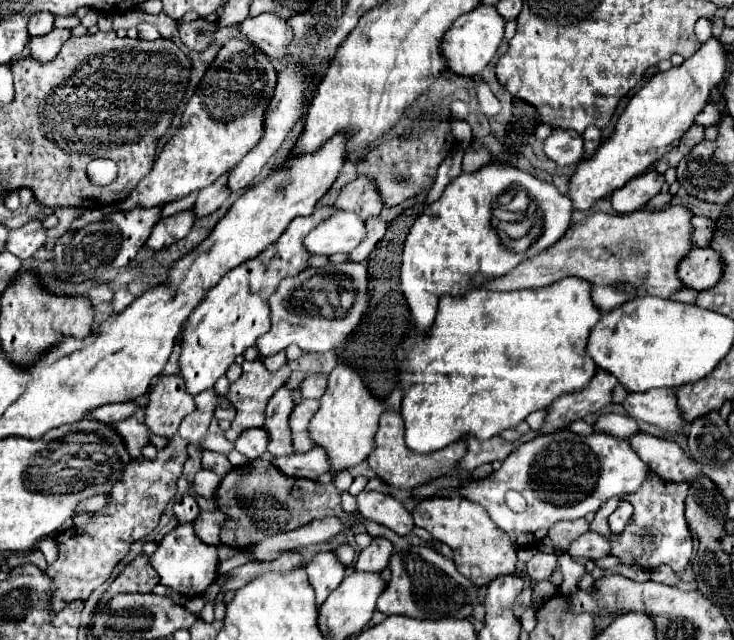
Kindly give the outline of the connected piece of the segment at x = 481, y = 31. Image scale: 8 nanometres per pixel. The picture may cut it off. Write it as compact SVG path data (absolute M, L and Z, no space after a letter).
M478 5L474 11L458 17L452 23L452 27L446 31L444 43L440 43L442 57L446 61L446 69L460 77L478 75L496 55L496 49L504 37L504 25L506 21L496 13L494 7L488 7L488 5Z

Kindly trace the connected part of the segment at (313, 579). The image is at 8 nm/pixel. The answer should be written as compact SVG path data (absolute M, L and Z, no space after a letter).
M322 551L314 555L314 559L306 563L304 571L308 573L308 581L316 591L318 605L324 603L324 599L342 583L346 575L346 567L336 559L332 551Z

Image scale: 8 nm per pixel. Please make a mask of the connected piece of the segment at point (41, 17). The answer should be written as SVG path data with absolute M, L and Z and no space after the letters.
M36 13L30 17L28 21L28 33L34 37L34 35L46 35L52 31L54 23L52 23L52 15L50 13Z

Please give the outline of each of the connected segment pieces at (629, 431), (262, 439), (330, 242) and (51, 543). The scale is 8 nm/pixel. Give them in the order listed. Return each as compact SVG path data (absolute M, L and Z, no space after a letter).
M600 415L600 419L596 421L596 427L604 433L610 433L618 439L628 439L632 437L636 431L638 431L638 425L632 417L626 417L626 415Z
M250 429L244 431L238 439L236 439L236 449L248 459L254 461L258 459L268 447L268 435L262 429Z
M336 211L314 227L304 237L304 247L310 255L334 255L334 253L350 253L366 235L364 221L356 213Z
M41 539L38 543L38 549L44 554L48 564L52 564L58 557L58 544L54 540Z

